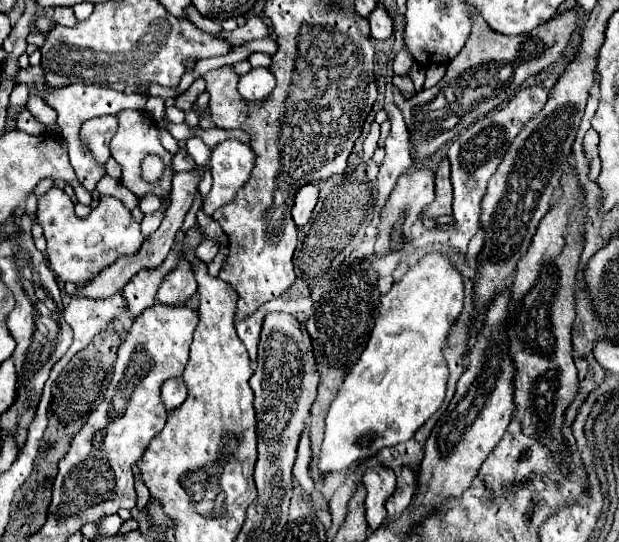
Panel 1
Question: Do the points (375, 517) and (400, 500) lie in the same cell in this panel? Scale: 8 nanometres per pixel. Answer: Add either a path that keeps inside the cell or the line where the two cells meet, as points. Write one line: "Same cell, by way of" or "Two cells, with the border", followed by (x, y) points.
Two cells, with the border (387, 520), (387, 510), (385, 509), (385, 505), (388, 501), (388, 498), (392, 496), (395, 490), (395, 485), (397, 482), (396, 470)

